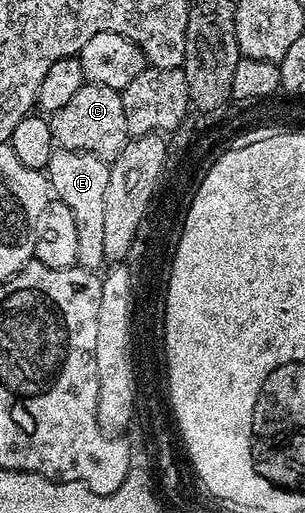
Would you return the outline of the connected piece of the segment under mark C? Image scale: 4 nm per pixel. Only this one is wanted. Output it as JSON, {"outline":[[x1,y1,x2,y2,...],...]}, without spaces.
{"outline":[[85,82,84,86,78,89,78,93,70,97,67,105,51,112,50,122,52,142,57,148,85,151,105,161,117,159,130,138,120,92,97,83]]}

